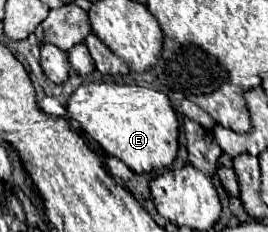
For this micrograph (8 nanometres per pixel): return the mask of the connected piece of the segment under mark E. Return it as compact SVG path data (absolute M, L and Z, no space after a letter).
M115 82L81 84L67 102L67 118L77 120L107 154L119 158L133 172L155 172L175 160L179 122L169 96L163 92Z

